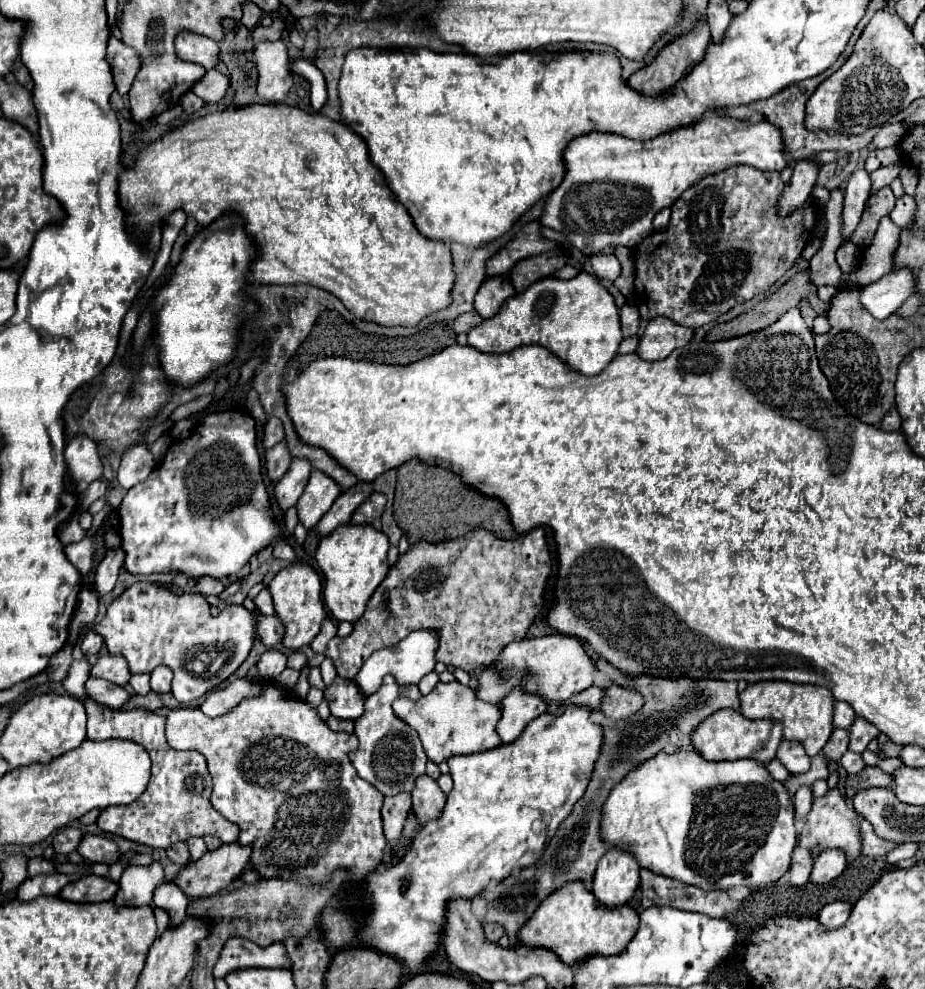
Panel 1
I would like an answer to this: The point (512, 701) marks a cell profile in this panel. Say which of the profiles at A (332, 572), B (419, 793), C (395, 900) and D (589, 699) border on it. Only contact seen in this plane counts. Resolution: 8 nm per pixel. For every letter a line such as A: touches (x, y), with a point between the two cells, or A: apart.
A: apart
B: apart
C: touches (526, 725)
D: apart

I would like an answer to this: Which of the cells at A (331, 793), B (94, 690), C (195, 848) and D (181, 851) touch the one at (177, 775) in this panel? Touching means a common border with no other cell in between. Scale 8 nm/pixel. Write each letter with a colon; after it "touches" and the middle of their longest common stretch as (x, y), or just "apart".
A: touches (208, 773)
B: touches (94, 700)
C: touches (194, 836)
D: touches (176, 841)

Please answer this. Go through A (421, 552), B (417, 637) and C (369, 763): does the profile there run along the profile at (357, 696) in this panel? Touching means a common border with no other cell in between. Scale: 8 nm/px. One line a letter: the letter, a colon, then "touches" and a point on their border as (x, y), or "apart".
A: touches (345, 678)
B: touches (359, 687)
C: touches (363, 711)

